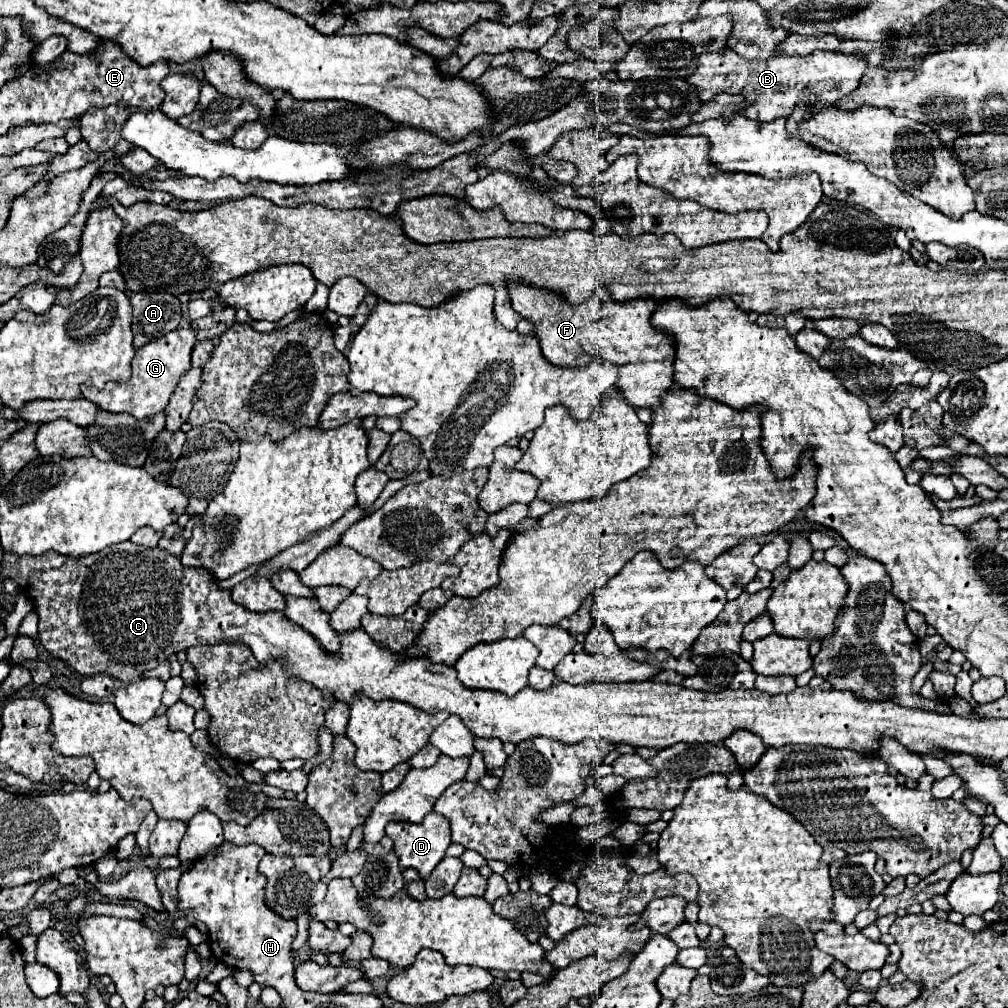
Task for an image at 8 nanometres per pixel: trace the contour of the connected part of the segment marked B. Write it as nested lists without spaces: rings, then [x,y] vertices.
[[[723,47],[723,51],[715,51],[715,55],[707,53],[699,57],[699,67],[693,75],[689,75],[689,83],[697,87],[699,99],[711,99],[719,93],[729,95],[745,95],[749,105],[743,111],[749,119],[773,121],[777,117],[789,117],[795,103],[801,97],[821,97],[825,105],[835,105],[843,95],[855,91],[863,71],[867,69],[867,61],[861,55],[847,55],[839,51],[813,51],[809,55],[775,55],[771,59],[743,59],[735,55],[731,47]]]

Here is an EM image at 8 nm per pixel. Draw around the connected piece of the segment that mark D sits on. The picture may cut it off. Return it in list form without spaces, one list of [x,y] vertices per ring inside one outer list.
[[[431,811],[423,823],[419,825],[413,825],[413,823],[403,823],[403,821],[395,821],[395,823],[389,823],[385,827],[387,835],[393,839],[393,849],[399,857],[399,865],[401,869],[417,869],[421,879],[427,879],[431,875],[431,871],[435,869],[435,865],[445,857],[445,851],[451,843],[451,837],[449,837],[449,823],[447,819],[443,819],[443,815]]]

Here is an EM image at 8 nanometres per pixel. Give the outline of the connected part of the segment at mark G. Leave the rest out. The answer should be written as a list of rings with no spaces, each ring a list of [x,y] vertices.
[[[179,327],[147,345],[137,349],[133,357],[133,373],[125,383],[107,381],[105,389],[83,385],[83,397],[95,403],[97,407],[113,413],[129,413],[135,419],[145,419],[163,411],[169,403],[169,397],[179,381],[179,377],[191,367],[191,349],[195,345],[195,331],[191,327]]]

